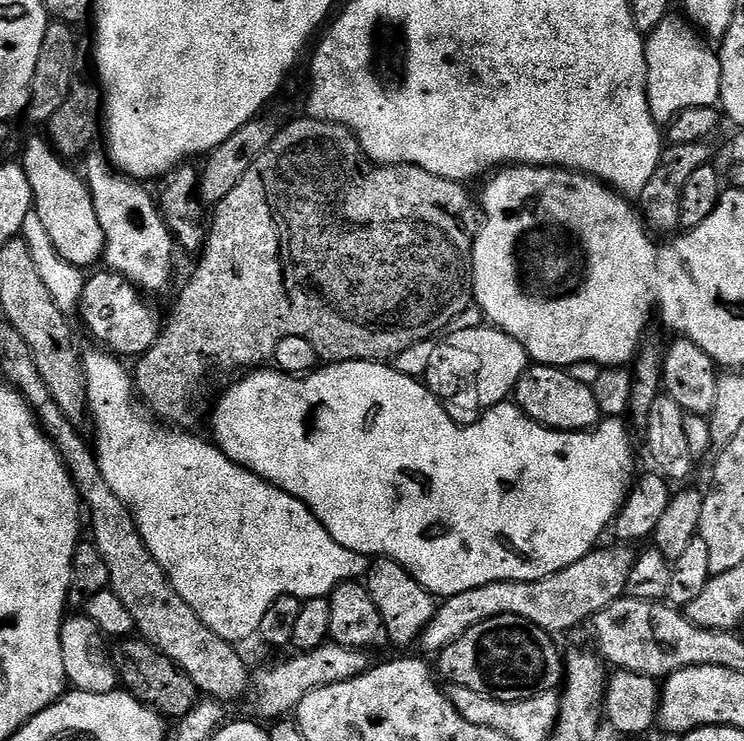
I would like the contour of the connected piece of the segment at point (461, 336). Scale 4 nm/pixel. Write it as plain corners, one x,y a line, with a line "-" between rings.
491,326
455,329
437,341
430,356
430,366
424,382
441,403
449,409
456,423
475,424
489,409
503,403
514,391
522,374
530,367
530,352
508,334

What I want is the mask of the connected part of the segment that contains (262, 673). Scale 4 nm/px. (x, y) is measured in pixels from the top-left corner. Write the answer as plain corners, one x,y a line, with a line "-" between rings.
331,642
318,646
309,652
292,654
289,660
280,660
269,668
255,669
250,680
250,696
256,699
257,717
268,722
276,722
287,714
295,713
296,707
302,702
306,694
319,688
334,686
338,682
350,682
368,671
370,661
369,653
363,648
351,648

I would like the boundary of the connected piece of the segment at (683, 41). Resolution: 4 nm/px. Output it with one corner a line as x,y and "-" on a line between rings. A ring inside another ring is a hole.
687,19
663,20
653,32
647,33
644,53
648,67
648,105
650,114
657,124
667,126
672,119
686,110
713,107
720,99
720,83
722,82
722,66
720,57
715,51
707,48
705,37

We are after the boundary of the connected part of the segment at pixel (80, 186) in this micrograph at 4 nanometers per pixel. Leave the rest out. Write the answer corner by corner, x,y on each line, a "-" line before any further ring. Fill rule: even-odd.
44,138
23,145
22,163
26,178
30,178
34,211
38,218
42,218
42,226
46,226
50,242
54,242
54,250
58,250
58,254
75,268
88,270
99,265
104,255
105,239
83,175
77,169
75,172
72,169
75,167
56,153

